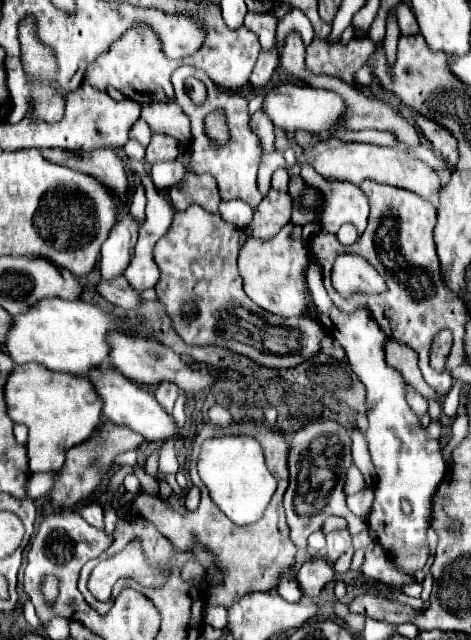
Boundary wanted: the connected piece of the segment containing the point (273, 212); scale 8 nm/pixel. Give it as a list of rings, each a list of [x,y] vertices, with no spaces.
[[[270,188],[264,200],[258,204],[254,212],[254,220],[246,228],[246,236],[256,236],[270,240],[284,224],[290,222],[292,200],[286,192]]]

